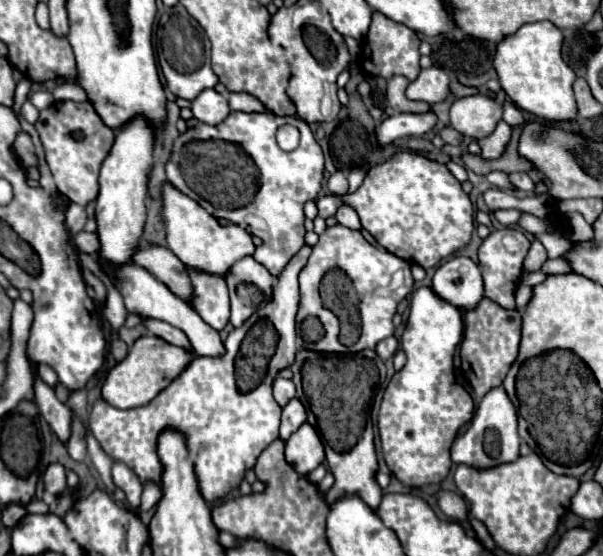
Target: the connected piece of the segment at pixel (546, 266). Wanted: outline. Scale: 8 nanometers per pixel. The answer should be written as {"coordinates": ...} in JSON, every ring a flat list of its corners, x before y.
{"coordinates":[[559,257,559,259,547,259,543,263,541,271,547,273,547,275,551,275,551,273,571,273,571,267,563,257]]}

